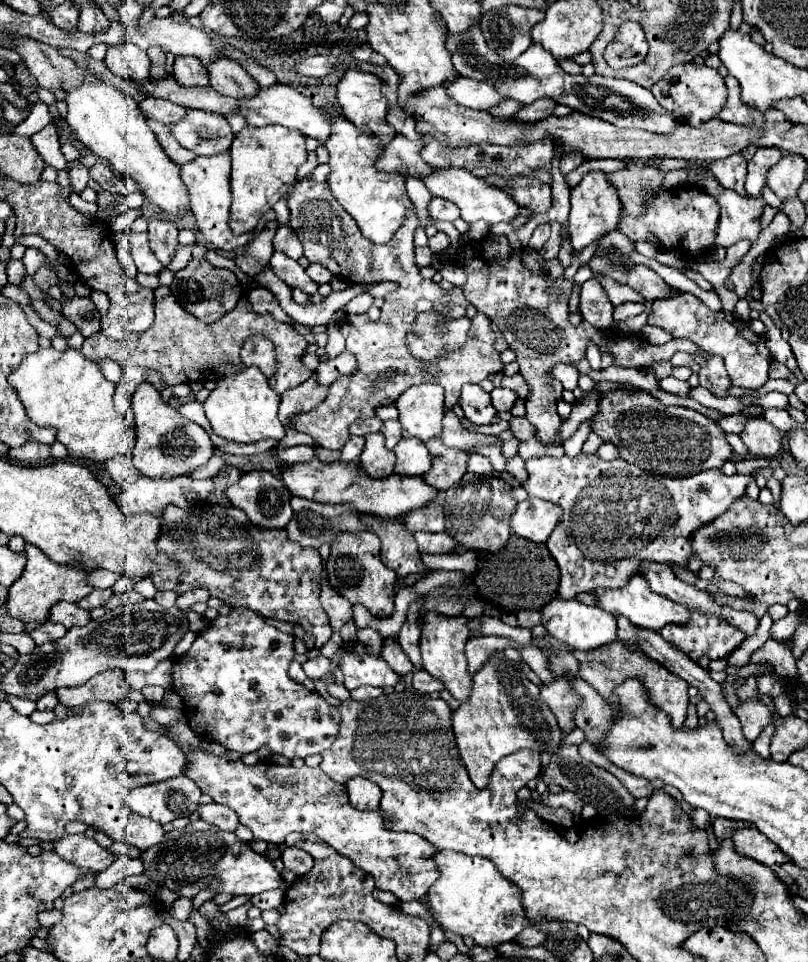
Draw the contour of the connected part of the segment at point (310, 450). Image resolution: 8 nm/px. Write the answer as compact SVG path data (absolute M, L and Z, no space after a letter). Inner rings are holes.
M294 445L284 451L276 451L276 457L288 463L308 463L314 459L314 447L310 445Z

